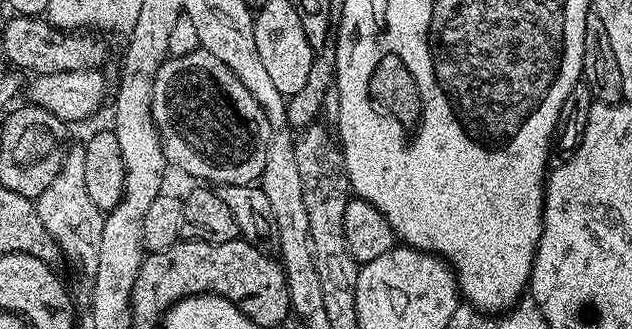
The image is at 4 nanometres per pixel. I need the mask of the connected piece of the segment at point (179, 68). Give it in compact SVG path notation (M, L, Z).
M203 47L186 56L166 59L153 76L153 121L161 136L165 159L181 172L194 176L197 182L222 184L253 184L260 181L267 159L269 136L272 134L263 106L252 97L251 90Z

